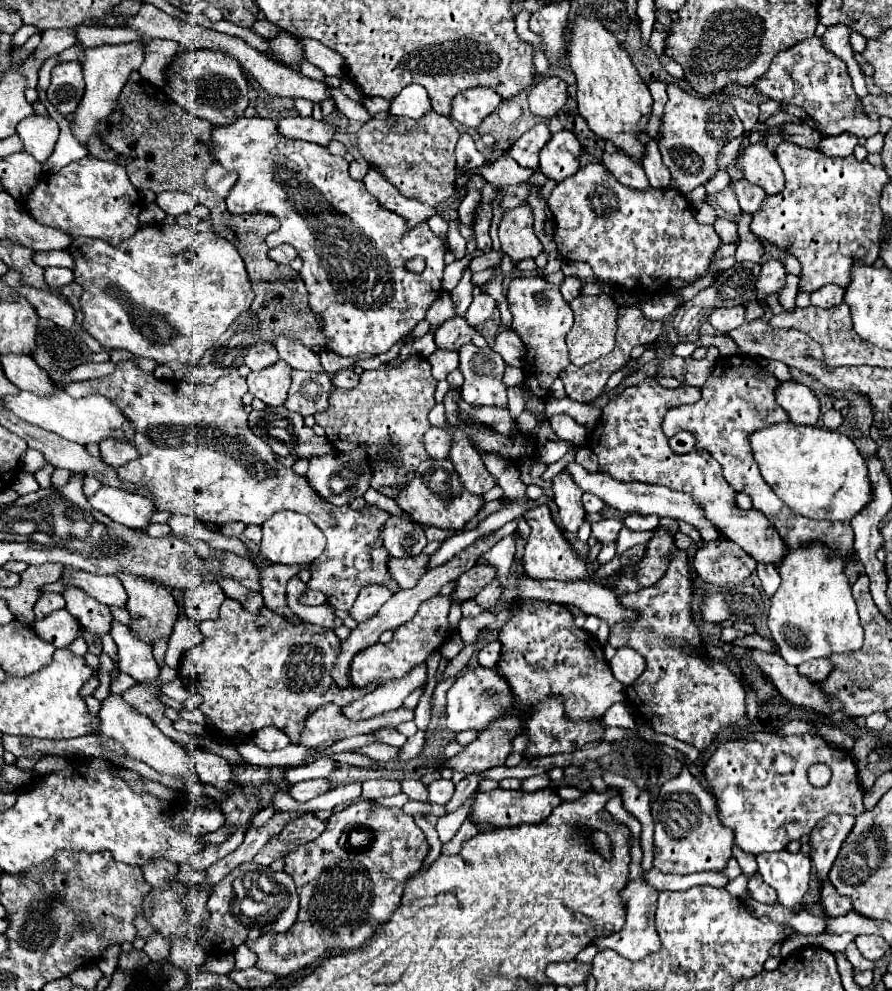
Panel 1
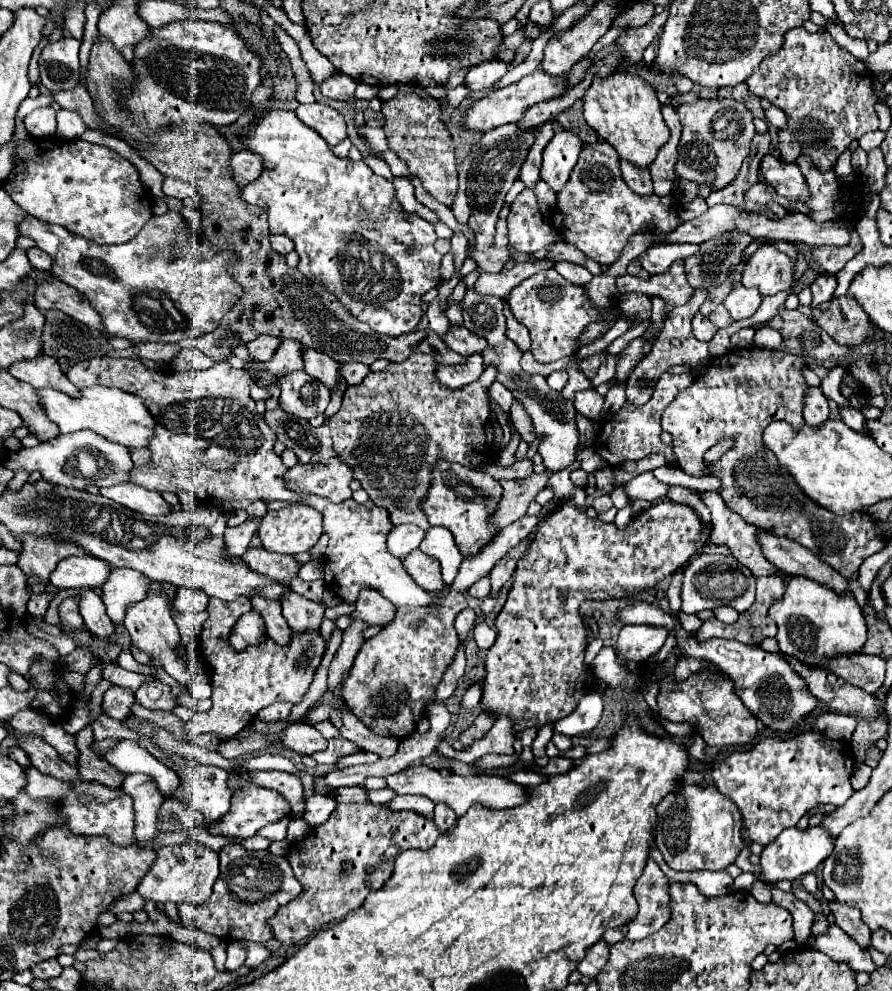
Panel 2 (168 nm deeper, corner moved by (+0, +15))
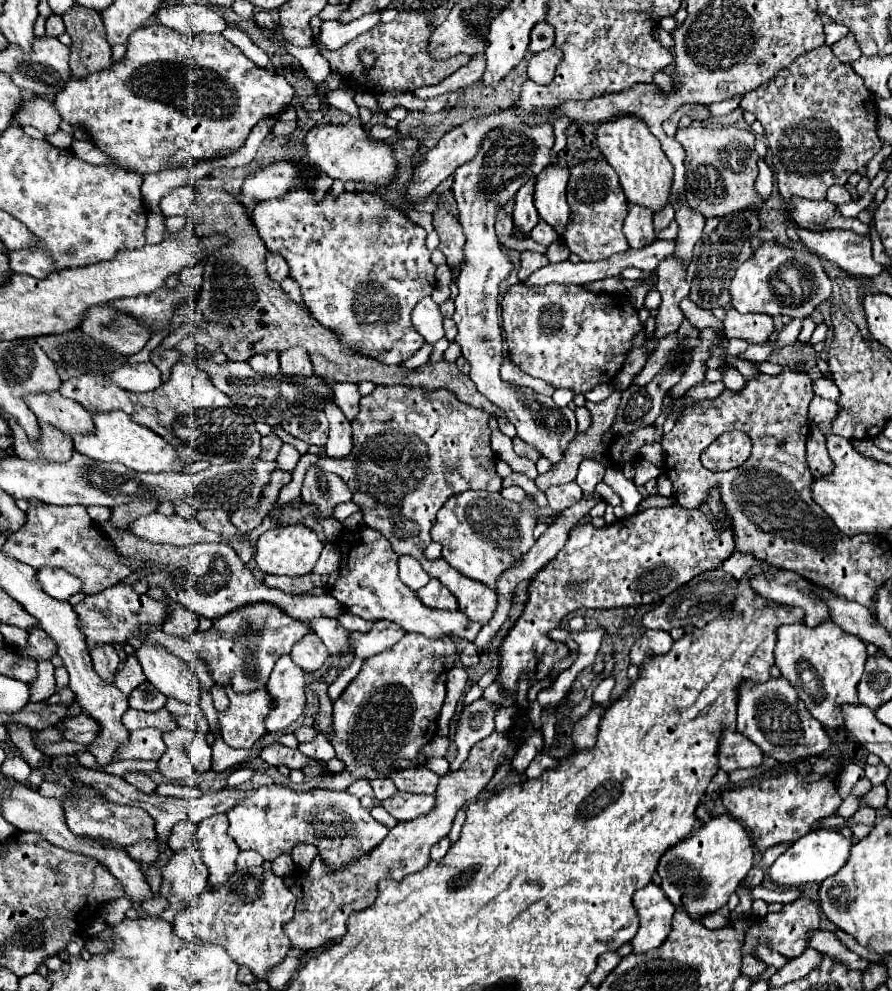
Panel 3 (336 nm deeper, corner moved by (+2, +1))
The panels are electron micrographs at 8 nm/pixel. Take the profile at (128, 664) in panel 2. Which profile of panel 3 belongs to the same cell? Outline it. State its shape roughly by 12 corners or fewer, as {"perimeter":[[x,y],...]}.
{"perimeter":[[168,698],[165,708],[175,716],[189,715],[188,705]]}

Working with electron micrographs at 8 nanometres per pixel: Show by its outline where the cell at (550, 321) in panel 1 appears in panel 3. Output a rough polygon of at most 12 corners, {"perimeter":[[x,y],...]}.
{"perimeter":[[504,294],[508,356],[554,388],[610,384],[644,324],[624,294]]}

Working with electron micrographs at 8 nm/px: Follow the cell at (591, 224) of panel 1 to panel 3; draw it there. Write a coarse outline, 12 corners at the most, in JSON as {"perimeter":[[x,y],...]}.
{"perimeter":[[606,160],[570,168],[564,244],[584,262],[628,250],[628,202]]}

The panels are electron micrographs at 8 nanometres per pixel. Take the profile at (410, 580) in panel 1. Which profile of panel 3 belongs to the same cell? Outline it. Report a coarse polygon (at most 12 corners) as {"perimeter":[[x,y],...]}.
{"perimeter":[[434,578],[416,592],[428,608],[456,610],[456,596]]}

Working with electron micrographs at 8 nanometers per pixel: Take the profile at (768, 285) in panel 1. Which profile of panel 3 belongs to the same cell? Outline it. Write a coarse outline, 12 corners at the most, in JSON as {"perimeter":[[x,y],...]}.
{"perimeter":[[764,242],[736,268],[740,314],[808,318],[832,294],[816,254]]}

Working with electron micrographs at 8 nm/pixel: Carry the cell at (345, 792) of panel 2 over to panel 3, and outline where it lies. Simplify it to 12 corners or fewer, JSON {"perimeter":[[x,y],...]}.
{"perimeter":[[249,790],[226,815],[272,862],[314,844],[330,872],[388,834],[356,796]]}

